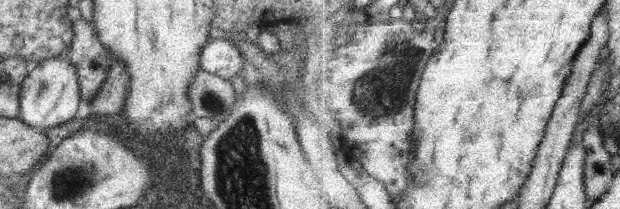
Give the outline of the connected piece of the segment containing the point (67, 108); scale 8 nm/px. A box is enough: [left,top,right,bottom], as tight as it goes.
[18,55,81,130]

